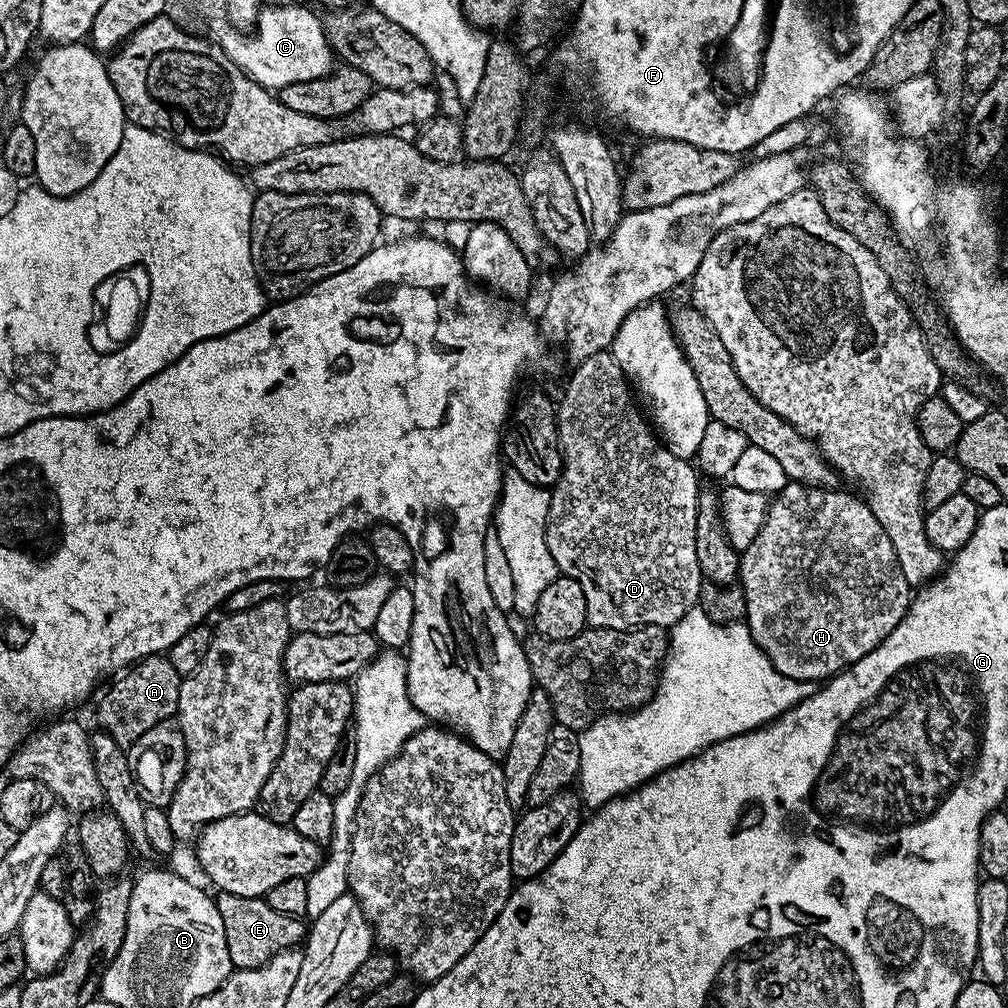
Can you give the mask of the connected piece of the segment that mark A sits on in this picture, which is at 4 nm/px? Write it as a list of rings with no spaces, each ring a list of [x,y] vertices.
[[[164,654],[145,656],[135,666],[129,667],[120,678],[114,684],[107,685],[108,693],[101,698],[96,708],[96,720],[100,723],[97,724],[99,731],[110,734],[118,746],[128,750],[138,738],[142,738],[142,734],[146,734],[146,730],[150,730],[150,726],[158,726],[158,722],[176,716],[182,678],[178,670],[170,666]]]

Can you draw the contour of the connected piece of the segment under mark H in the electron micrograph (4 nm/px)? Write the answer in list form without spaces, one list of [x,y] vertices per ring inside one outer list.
[[[789,482],[782,491],[775,493],[774,499],[768,506],[766,522],[762,526],[762,530],[758,530],[758,538],[754,538],[754,542],[750,542],[750,546],[740,557],[738,583],[746,594],[748,629],[756,645],[766,654],[766,658],[770,658],[772,665],[782,674],[786,674],[786,678],[805,682],[827,681],[841,669],[857,664],[863,656],[870,654],[870,650],[878,647],[891,634],[894,626],[898,626],[898,622],[902,622],[902,618],[908,612],[910,585],[906,582],[906,574],[902,574],[902,570],[898,566],[898,558],[894,554],[894,546],[890,542],[890,538],[886,538],[886,530],[882,530],[878,518],[874,518],[870,506],[859,495],[850,496],[848,493],[840,491],[822,487],[810,488],[807,484]]]

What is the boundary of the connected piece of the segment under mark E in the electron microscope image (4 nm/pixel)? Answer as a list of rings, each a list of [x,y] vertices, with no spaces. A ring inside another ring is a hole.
[[[220,892],[215,897],[218,914],[222,914],[222,926],[226,930],[226,950],[230,950],[233,969],[257,968],[287,948],[296,948],[306,940],[306,924],[301,917],[278,914],[267,899],[255,896],[246,898],[238,894]]]

